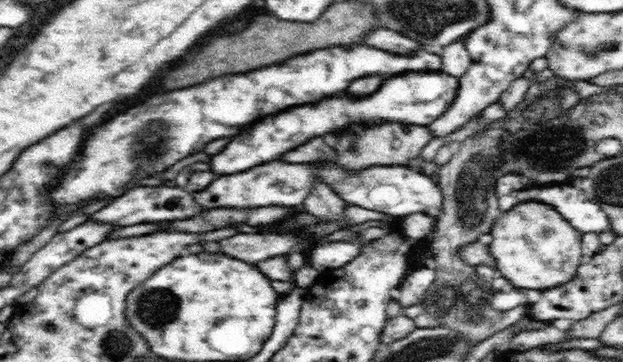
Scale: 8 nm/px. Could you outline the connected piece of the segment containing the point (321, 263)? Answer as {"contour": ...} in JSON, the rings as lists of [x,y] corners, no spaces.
{"contour":[[[329,242],[316,244],[309,255],[309,263],[321,274],[325,271],[343,267],[361,253],[361,246],[353,242]]]}

